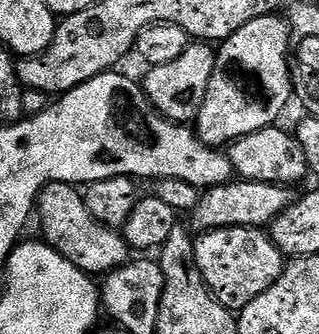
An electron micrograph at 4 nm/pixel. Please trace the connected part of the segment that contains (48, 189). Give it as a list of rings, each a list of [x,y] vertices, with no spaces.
[[[51,183],[41,188],[35,206],[35,221],[41,224],[40,236],[67,263],[75,263],[84,273],[90,275],[108,275],[128,265],[131,250],[124,236],[118,230],[107,227],[87,211],[87,203],[82,190],[76,185]]]

